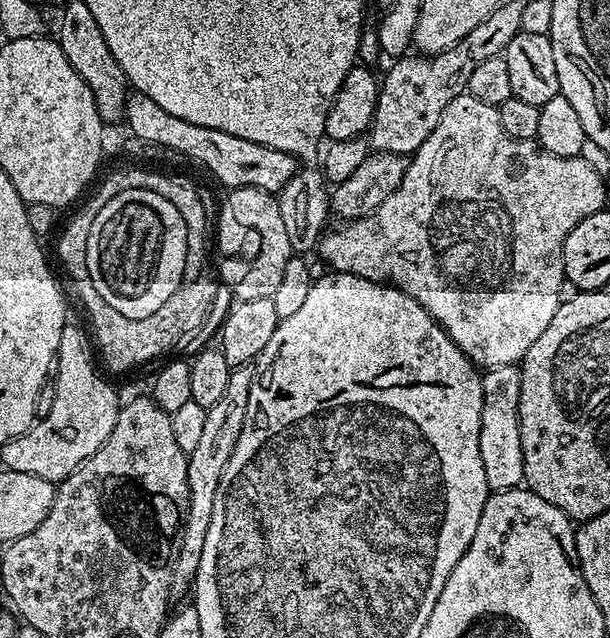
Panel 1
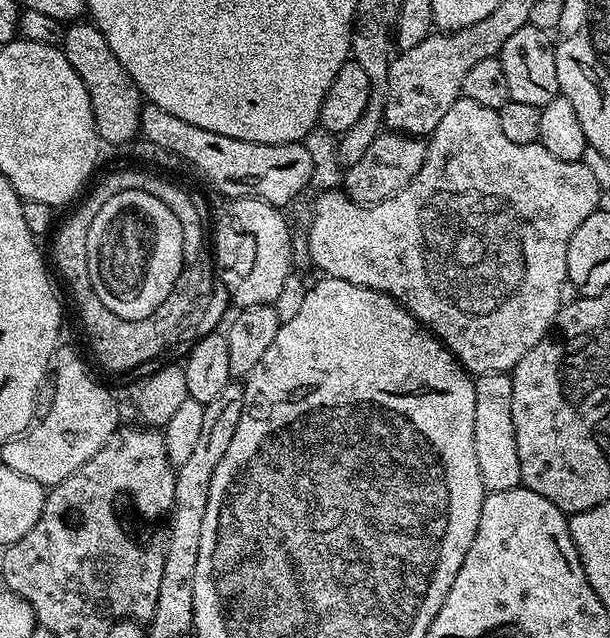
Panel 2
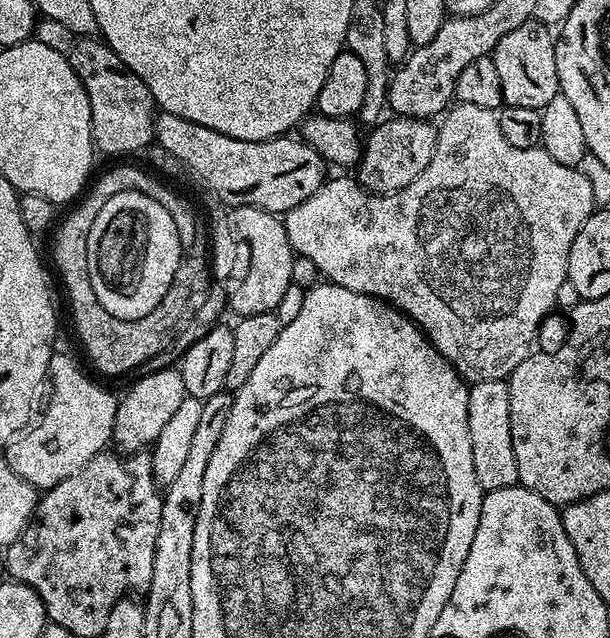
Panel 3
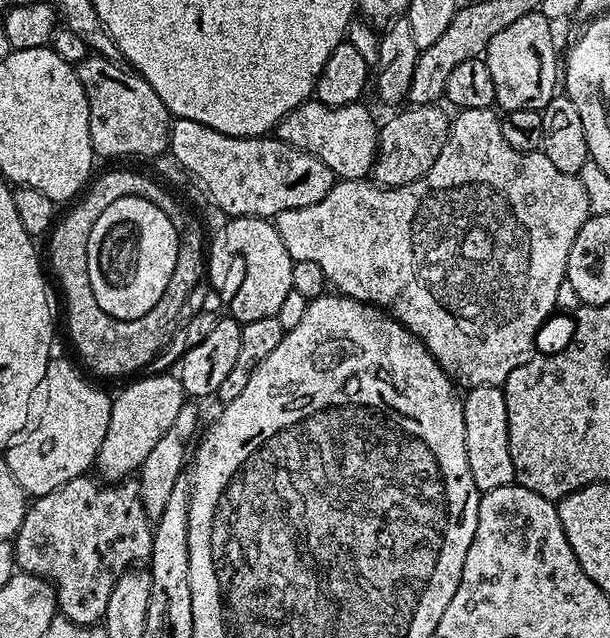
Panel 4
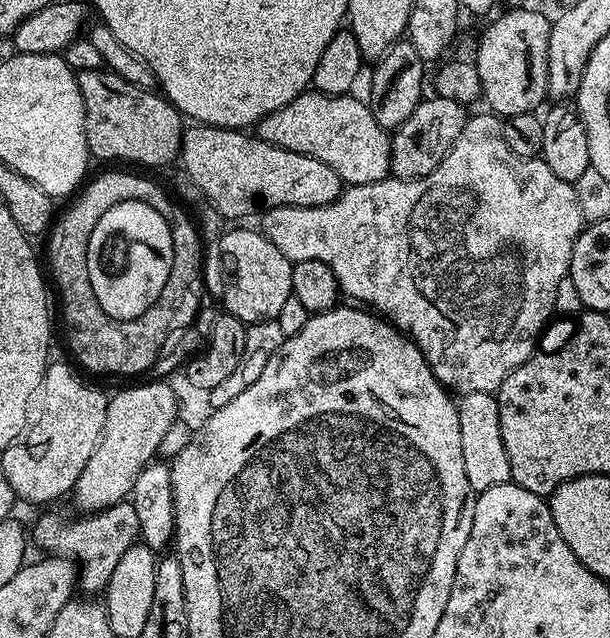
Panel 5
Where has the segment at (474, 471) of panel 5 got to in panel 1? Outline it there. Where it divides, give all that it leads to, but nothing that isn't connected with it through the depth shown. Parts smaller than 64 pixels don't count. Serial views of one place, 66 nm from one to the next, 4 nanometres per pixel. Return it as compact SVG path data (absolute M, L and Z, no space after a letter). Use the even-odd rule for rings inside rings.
M517 365L498 366L487 369L481 375L482 382L482 426L478 446L482 454L482 468L486 470L486 482L492 492L505 492L524 484L524 463L522 462L522 434L518 428L518 394L522 394L522 378Z

